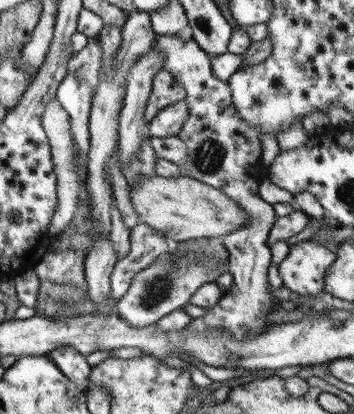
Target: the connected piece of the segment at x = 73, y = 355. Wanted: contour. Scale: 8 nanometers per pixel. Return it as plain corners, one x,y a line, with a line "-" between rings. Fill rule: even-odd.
63,345
49,352
46,355
53,361
57,370
68,378
81,392
87,391
88,376
90,373
89,364
85,356
75,350
75,347

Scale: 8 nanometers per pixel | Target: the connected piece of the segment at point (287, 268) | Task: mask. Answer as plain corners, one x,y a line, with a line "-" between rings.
312,240
299,241
288,247
287,256
278,264
278,275
282,286
291,292
314,295
324,290
326,270
331,266
336,254

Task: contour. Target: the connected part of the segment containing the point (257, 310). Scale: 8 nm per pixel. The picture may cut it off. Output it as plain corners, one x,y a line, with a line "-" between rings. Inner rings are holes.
181,34
157,35
152,48
161,50
165,57
163,71
171,74
186,94
183,101
189,113
176,135
186,146
184,168
187,169
188,176
221,189
248,216
248,224
240,226
220,240
228,252
228,272
232,284
214,306
209,307
200,317
192,318
184,330
206,334
208,328
216,326
224,328
234,340
241,340
248,332
259,332
272,324
268,314
276,306
266,275
271,262
266,236
276,215
272,206
263,202
257,194
258,182
262,176
259,132
240,120
230,101
228,81
214,77
209,56
193,39

